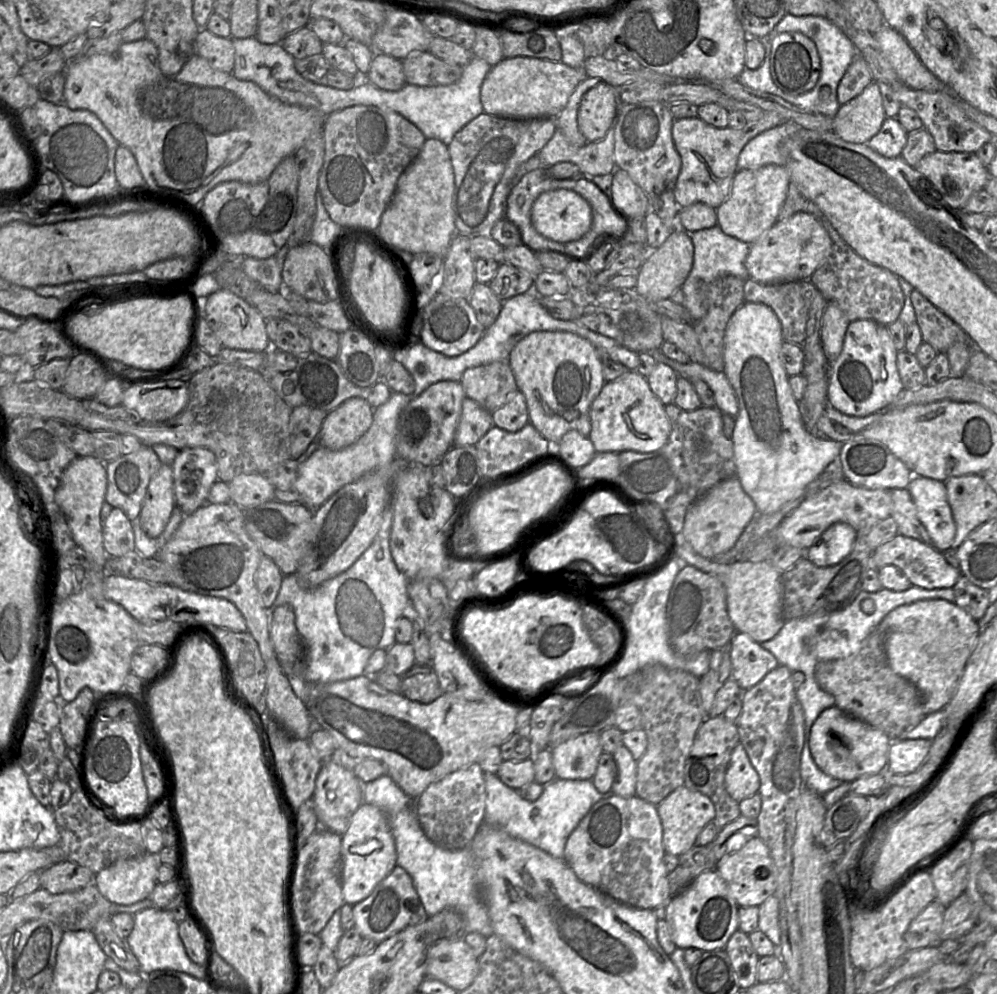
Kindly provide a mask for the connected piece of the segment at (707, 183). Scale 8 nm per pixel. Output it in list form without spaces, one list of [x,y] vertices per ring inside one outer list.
[[[764,112],[757,120],[746,122],[744,127],[716,128],[698,117],[673,121],[672,139],[681,157],[681,169],[673,184],[673,196],[679,208],[702,202],[717,208],[729,196],[737,170],[737,161],[743,147],[758,134],[783,124],[784,119],[776,112]]]

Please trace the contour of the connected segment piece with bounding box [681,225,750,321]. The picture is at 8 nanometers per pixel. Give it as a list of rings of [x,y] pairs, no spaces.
[[[718,225],[689,234],[694,246],[694,257],[691,271],[681,286],[684,293],[682,305],[689,311],[692,321],[698,321],[706,314],[706,309],[700,296],[700,284],[711,282],[717,277],[727,274],[743,280],[748,279],[749,275],[745,260],[750,250],[750,244],[726,235]]]

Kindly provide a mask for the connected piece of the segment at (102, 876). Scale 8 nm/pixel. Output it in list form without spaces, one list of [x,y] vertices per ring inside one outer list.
[[[148,852],[134,858],[117,860],[95,874],[94,884],[101,895],[111,903],[125,906],[132,905],[149,898],[157,884],[158,866],[157,855]]]

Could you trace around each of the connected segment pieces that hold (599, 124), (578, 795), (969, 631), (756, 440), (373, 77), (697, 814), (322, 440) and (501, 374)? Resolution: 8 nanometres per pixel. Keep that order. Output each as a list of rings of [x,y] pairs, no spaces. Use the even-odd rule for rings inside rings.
[[[600,82],[581,98],[577,110],[579,131],[587,142],[604,137],[616,114],[616,87]]]
[[[484,772],[486,787],[486,807],[484,824],[497,827],[510,836],[523,840],[545,851],[557,859],[564,859],[564,848],[571,832],[576,828],[590,808],[602,799],[610,797],[611,791],[599,792],[590,780],[566,780],[555,778],[552,782],[544,785],[541,796],[535,801],[527,801],[520,797],[518,792],[504,784],[496,774]]]
[[[926,599],[890,611],[877,626],[884,631],[884,646],[892,670],[911,681],[923,696],[925,714],[943,710],[954,695],[959,679],[975,649],[981,627],[953,602]]]
[[[745,301],[729,319],[724,334],[724,368],[738,399],[739,412],[732,436],[736,477],[743,490],[756,505],[759,515],[779,511],[783,505],[804,498],[804,490],[815,481],[834,460],[839,459],[841,443],[824,436],[813,435],[805,426],[799,403],[789,385],[780,352],[784,342],[782,326],[774,311],[761,303]]]
[[[375,53],[366,80],[383,90],[401,90],[406,84],[402,60],[384,53]]]
[[[681,785],[657,805],[657,813],[662,824],[665,853],[679,857],[695,846],[699,833],[708,823],[713,822],[715,807],[707,796]]]
[[[361,397],[345,400],[324,418],[317,437],[319,445],[340,450],[355,443],[369,429],[373,411]]]
[[[496,361],[466,369],[460,379],[466,397],[493,412],[518,390],[507,361]]]

